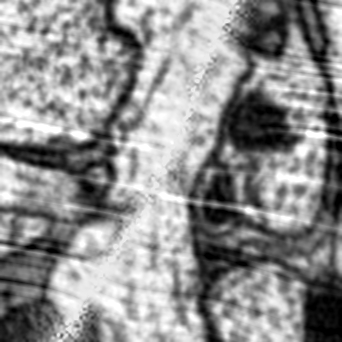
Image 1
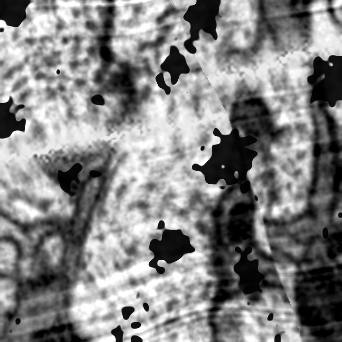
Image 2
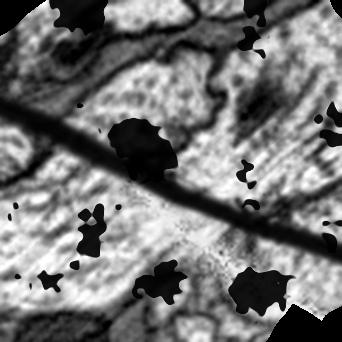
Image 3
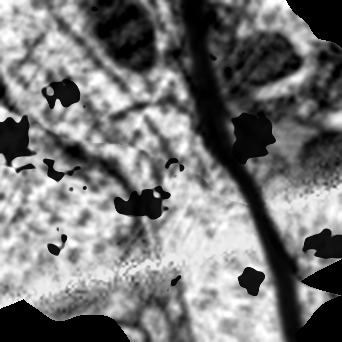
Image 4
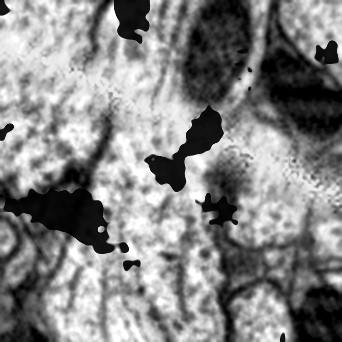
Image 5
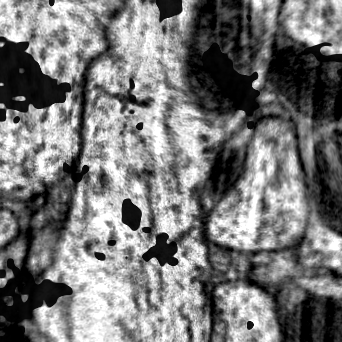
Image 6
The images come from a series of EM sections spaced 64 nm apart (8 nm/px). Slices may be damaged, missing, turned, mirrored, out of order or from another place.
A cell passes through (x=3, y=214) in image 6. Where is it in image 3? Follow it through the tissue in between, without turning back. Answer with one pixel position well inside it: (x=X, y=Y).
(x=195, y=332)

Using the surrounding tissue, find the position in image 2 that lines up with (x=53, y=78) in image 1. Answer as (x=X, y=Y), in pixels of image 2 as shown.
(x=49, y=83)

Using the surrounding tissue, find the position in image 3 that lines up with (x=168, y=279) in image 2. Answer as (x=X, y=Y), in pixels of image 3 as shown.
(x=88, y=191)

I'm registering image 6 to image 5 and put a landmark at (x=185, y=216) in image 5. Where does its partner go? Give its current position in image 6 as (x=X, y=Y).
(x=173, y=216)

